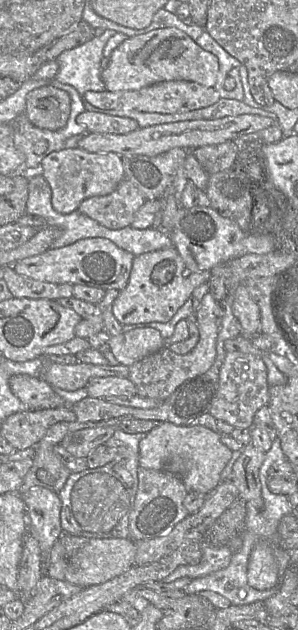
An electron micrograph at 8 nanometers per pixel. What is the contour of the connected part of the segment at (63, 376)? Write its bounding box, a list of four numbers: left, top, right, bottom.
[39,358,129,391]

